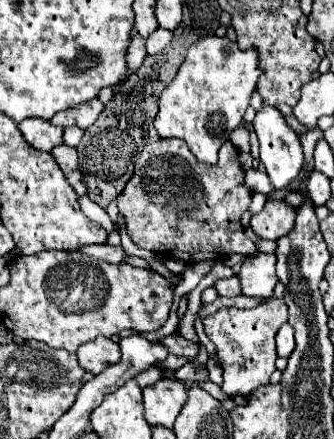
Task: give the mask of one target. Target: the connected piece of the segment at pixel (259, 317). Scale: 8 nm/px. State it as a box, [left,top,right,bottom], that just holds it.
[204,298,288,398]

